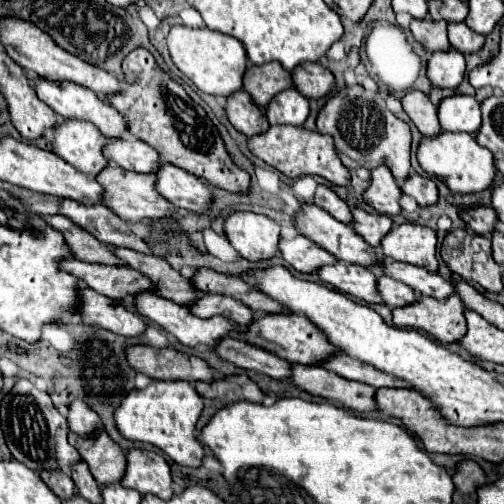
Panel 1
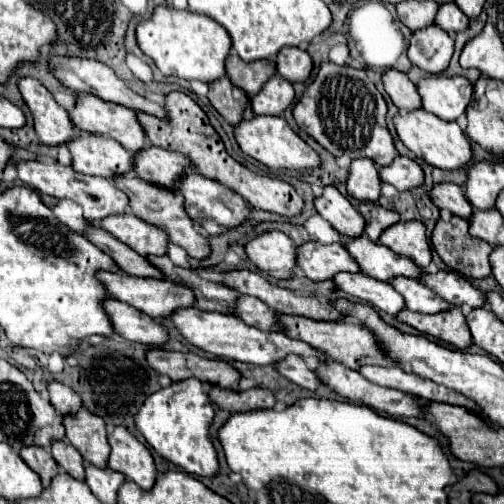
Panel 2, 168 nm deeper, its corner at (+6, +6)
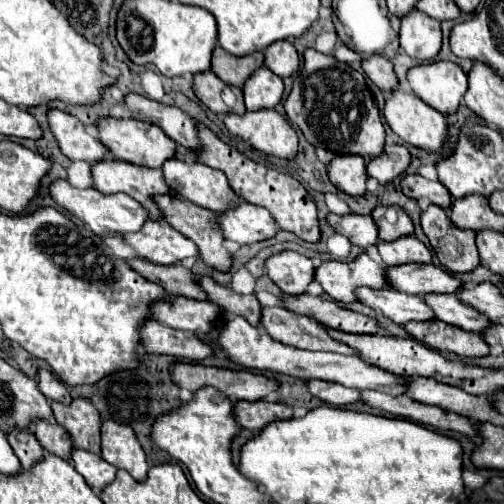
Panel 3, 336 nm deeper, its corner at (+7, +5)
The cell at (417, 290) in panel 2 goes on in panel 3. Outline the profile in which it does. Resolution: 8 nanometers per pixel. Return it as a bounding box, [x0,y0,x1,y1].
[424,293,490,333]

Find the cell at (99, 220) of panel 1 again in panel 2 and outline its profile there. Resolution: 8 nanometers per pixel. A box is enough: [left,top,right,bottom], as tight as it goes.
[101,214,169,256]

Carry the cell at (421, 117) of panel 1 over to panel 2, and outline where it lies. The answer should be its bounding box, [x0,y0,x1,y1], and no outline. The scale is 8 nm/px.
[383,68,421,110]

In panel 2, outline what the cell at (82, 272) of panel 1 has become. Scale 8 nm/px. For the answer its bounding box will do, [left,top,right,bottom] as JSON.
[105,272,195,320]

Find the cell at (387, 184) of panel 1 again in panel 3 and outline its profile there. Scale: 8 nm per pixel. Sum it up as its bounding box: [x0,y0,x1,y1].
[328,155,366,197]

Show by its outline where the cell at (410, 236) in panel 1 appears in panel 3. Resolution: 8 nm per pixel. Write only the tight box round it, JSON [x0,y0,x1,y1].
[378,237,432,267]

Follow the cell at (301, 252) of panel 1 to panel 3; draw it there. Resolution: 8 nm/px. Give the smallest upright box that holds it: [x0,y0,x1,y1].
[314,253,388,303]

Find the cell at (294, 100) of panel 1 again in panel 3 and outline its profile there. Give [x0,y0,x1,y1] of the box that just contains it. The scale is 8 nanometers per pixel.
[242,67,284,111]

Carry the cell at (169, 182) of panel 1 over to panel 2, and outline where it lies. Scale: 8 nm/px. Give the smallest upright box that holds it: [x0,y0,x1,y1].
[177,172,251,236]

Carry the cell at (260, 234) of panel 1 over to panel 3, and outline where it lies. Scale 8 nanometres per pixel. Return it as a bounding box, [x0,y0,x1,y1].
[266,249,314,295]

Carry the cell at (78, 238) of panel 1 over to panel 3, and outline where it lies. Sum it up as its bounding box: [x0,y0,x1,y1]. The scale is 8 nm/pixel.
[128,257,206,299]

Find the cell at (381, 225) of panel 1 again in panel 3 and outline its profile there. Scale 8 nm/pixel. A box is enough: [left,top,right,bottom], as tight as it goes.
[370,205,414,241]

